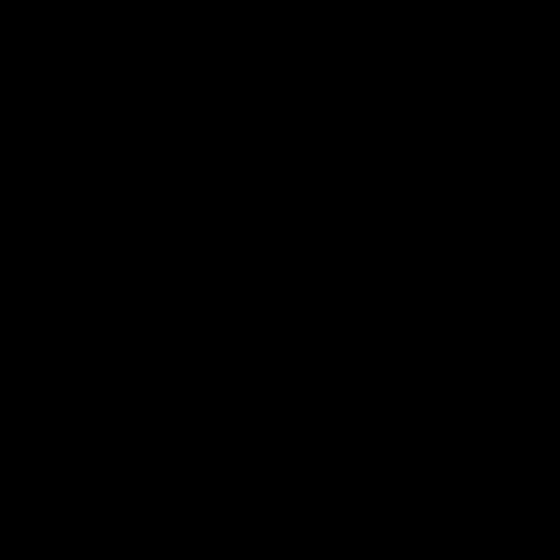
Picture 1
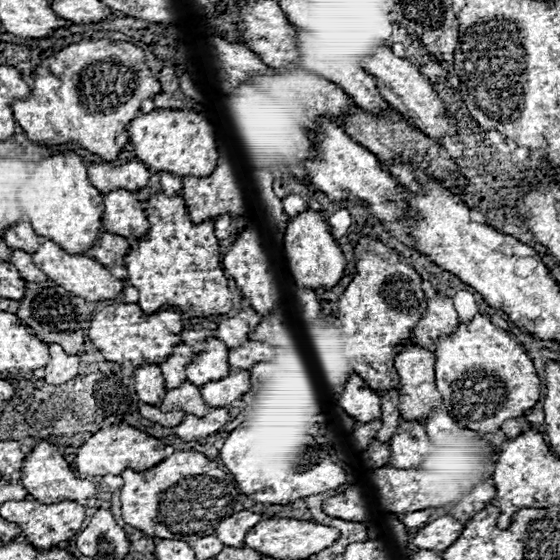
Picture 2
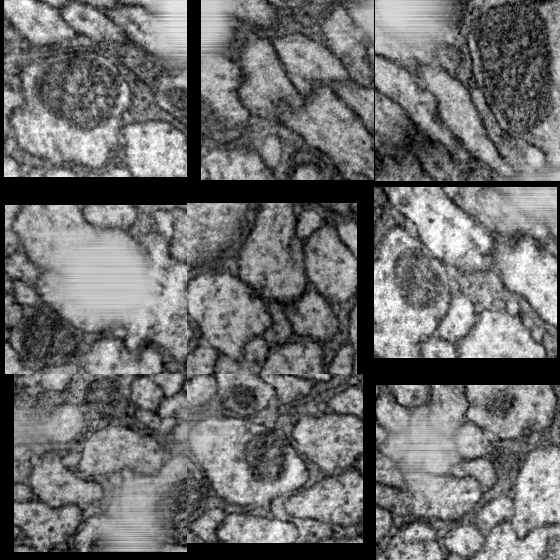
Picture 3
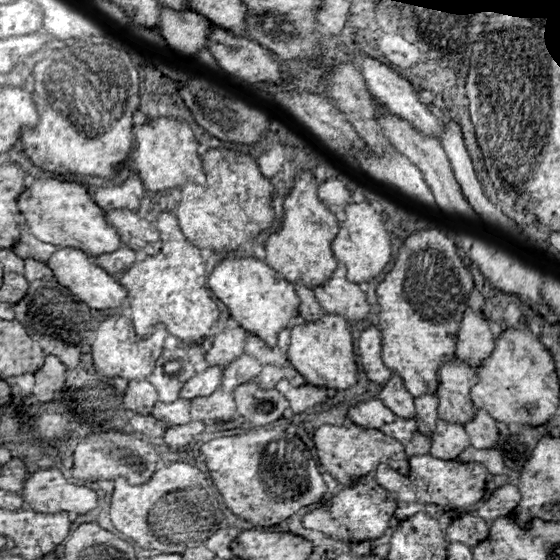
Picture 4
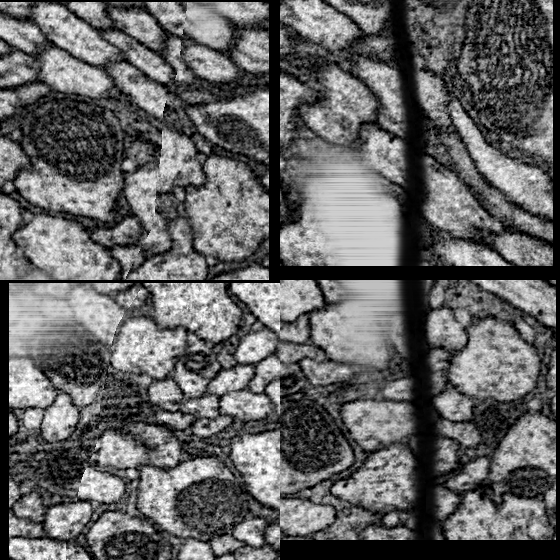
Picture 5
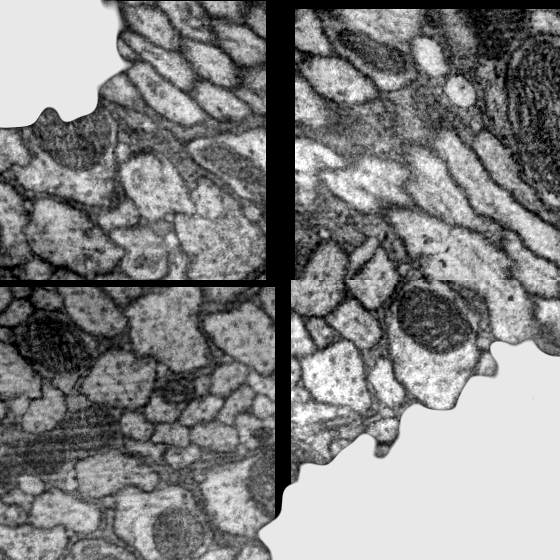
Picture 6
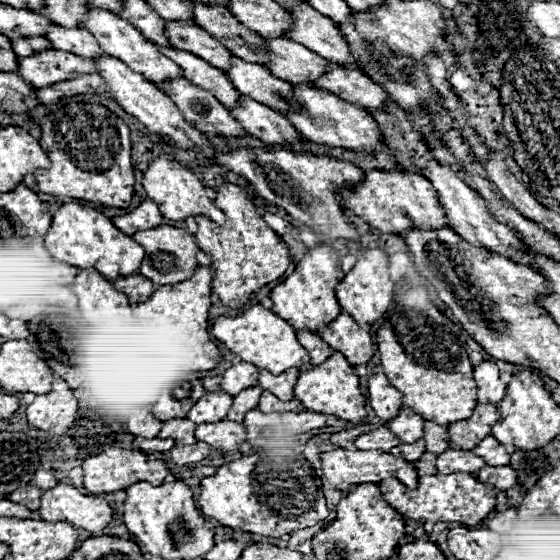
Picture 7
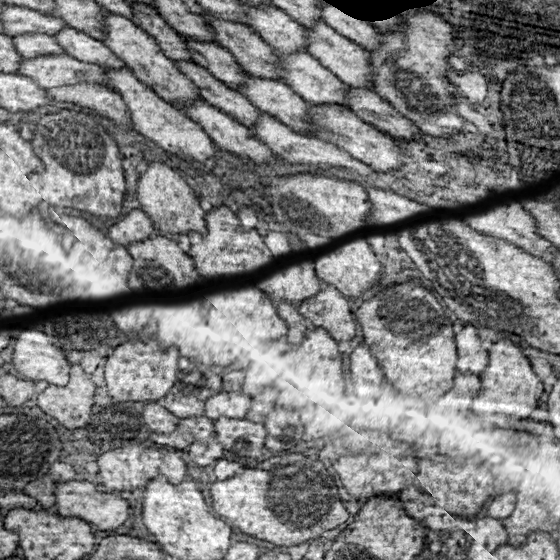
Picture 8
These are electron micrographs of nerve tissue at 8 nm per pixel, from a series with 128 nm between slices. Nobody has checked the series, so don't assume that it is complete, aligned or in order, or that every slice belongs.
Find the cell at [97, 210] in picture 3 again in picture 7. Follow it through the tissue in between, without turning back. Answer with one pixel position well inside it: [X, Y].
[146, 217]

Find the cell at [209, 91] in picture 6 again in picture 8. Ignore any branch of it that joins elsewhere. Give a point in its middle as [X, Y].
[295, 148]

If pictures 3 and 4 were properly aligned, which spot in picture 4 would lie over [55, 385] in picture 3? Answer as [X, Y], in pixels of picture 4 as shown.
[46, 383]

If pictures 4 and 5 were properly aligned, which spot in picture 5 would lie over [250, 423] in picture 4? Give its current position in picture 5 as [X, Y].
[278, 413]

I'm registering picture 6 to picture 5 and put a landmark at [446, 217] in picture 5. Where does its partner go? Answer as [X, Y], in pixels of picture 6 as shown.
[496, 259]

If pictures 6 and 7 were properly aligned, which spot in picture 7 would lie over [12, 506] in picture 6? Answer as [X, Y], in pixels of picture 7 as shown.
[17, 499]

